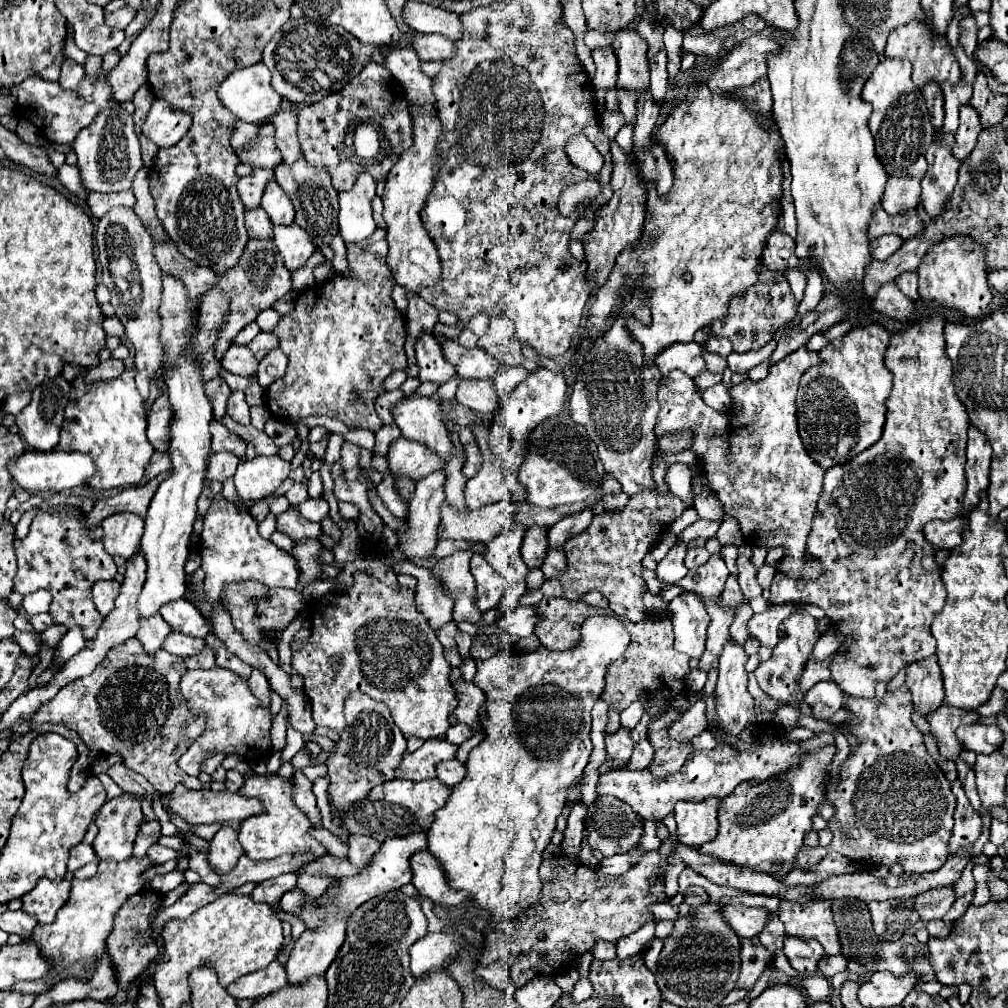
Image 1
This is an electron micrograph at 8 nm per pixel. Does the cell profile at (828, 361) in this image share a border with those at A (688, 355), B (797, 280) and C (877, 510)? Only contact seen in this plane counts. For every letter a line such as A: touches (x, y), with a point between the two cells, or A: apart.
A: apart
B: apart
C: touches (885, 406)

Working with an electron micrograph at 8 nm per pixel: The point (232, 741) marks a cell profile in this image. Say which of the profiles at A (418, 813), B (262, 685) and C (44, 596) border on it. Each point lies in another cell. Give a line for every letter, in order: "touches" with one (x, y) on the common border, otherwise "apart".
A: apart
B: touches (255, 696)
C: apart

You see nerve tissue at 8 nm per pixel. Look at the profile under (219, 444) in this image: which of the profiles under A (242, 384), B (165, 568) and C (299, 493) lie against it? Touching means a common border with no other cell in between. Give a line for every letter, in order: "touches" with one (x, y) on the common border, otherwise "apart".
A: apart
B: touches (211, 433)
C: apart

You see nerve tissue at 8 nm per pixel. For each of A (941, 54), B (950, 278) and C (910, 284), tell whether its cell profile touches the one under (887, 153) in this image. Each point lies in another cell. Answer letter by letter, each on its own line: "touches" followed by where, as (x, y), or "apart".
A: touches (911, 69)
B: apart
C: apart

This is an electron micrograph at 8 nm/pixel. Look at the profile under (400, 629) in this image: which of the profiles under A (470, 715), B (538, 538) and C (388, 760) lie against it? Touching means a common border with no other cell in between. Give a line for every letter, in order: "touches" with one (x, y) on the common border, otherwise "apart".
A: touches (456, 697)
B: apart
C: touches (374, 699)

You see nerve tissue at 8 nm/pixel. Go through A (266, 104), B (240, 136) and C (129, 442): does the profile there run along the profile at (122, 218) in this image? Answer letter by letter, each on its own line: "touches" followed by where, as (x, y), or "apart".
A: apart
B: apart
C: touches (137, 387)

